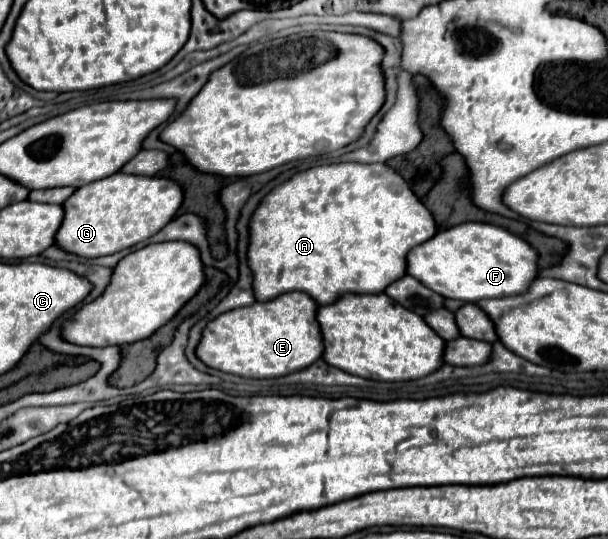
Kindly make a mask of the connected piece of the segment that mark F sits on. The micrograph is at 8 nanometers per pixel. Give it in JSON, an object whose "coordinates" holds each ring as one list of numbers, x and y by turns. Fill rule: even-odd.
{"coordinates":[[461,223,451,229,439,231,435,239,429,239,427,243,415,247,415,251,411,251,411,255,407,257,407,273,447,299,477,303,481,299,523,295,531,287,531,283,537,279,539,253,527,241,509,233,503,227,489,225,489,223]]}

